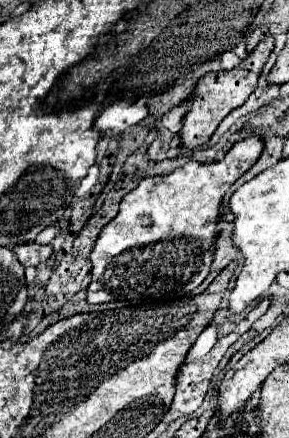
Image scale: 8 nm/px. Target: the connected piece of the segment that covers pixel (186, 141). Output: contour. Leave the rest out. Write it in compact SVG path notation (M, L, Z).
M265 38L257 44L257 48L233 70L229 72L209 72L205 74L195 86L193 86L193 92L189 96L189 108L187 112L183 114L183 126L179 130L179 138L181 138L181 148L185 150L193 150L193 148L199 148L201 144L205 144L211 134L215 132L215 128L219 126L219 122L235 108L239 108L247 96L255 90L257 86L257 78L261 74L261 68L263 64L267 62L269 58L269 50L273 48L273 40L271 38Z

